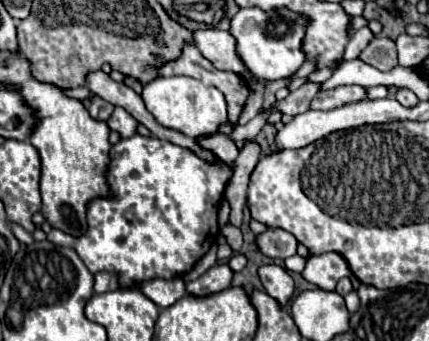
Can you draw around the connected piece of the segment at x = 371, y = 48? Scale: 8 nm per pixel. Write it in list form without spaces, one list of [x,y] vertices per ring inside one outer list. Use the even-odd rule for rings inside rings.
[[[375,37],[359,55],[359,59],[367,65],[373,65],[379,71],[391,71],[397,67],[397,49],[395,43],[387,37]]]

